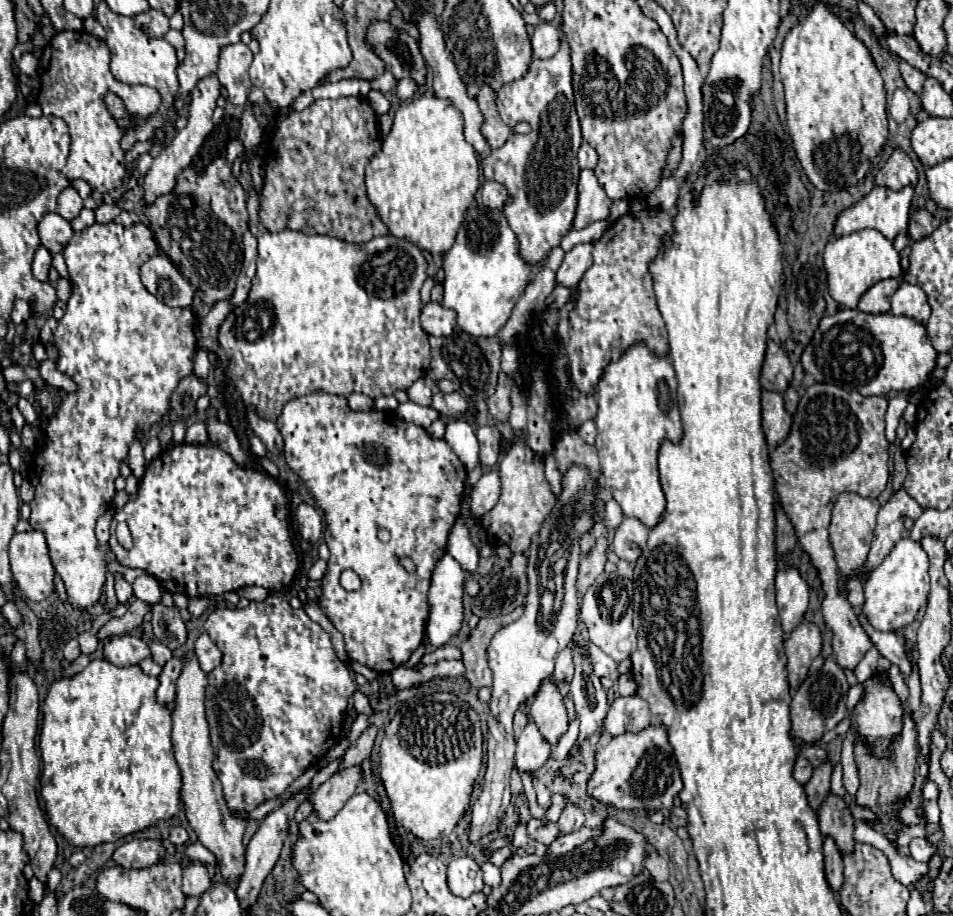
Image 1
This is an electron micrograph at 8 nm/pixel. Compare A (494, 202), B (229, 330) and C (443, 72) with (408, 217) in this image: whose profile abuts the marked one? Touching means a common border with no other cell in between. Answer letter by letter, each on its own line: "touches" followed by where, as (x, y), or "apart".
A: touches (479, 187)
B: touches (406, 239)
C: touches (463, 124)

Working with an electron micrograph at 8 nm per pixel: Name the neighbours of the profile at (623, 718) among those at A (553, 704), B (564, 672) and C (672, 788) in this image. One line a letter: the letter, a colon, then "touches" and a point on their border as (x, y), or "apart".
A: apart
B: apart
C: touches (631, 731)

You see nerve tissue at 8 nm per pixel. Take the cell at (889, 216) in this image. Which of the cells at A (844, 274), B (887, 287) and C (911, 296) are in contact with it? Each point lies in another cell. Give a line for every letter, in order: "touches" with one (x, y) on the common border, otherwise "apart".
A: touches (866, 228)
B: apart
C: apart

